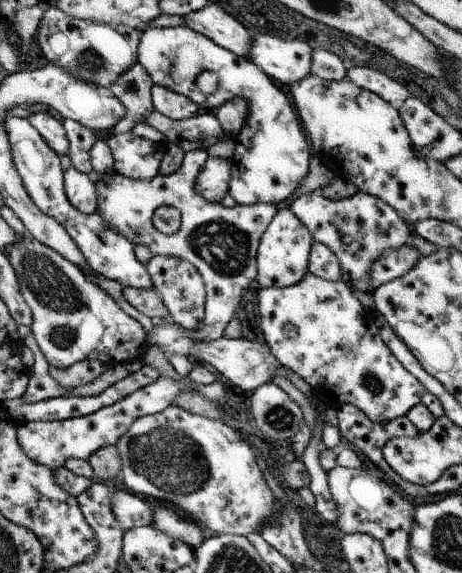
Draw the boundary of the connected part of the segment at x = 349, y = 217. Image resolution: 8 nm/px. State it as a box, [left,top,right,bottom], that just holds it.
[290,192,412,291]

